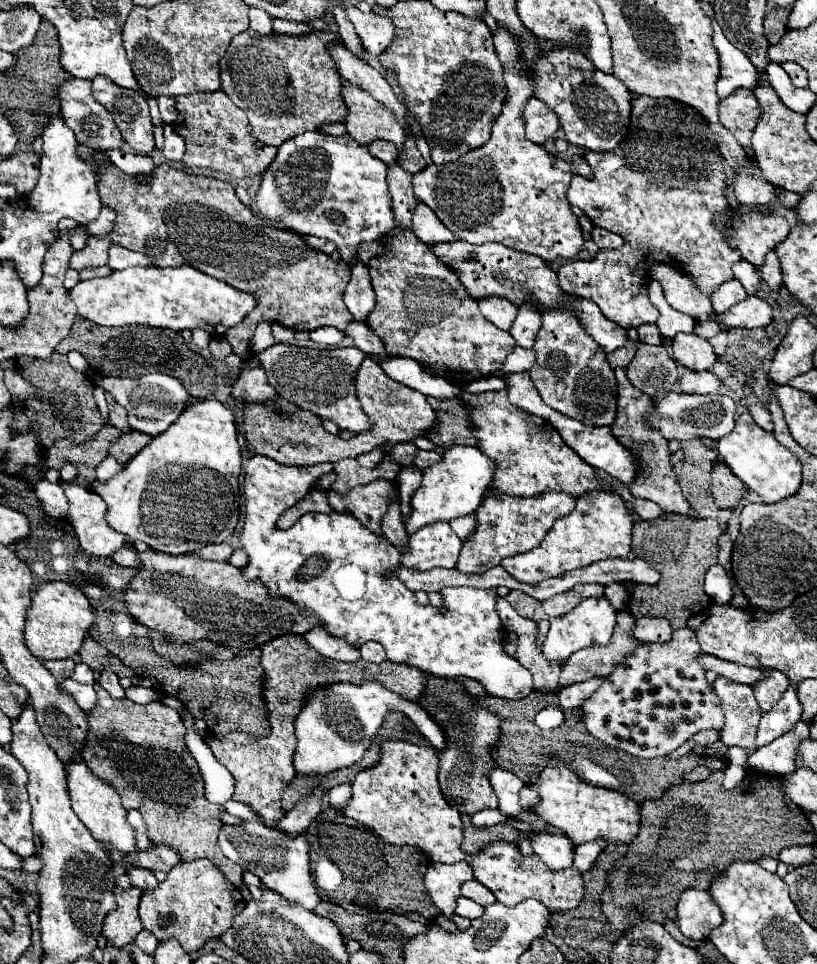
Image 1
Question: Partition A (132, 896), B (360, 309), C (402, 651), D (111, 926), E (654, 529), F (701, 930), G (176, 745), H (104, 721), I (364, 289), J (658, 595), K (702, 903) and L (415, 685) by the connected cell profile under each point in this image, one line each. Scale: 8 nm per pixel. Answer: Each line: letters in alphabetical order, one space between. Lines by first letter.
A D
B I
C
E J
F K
G H
L

